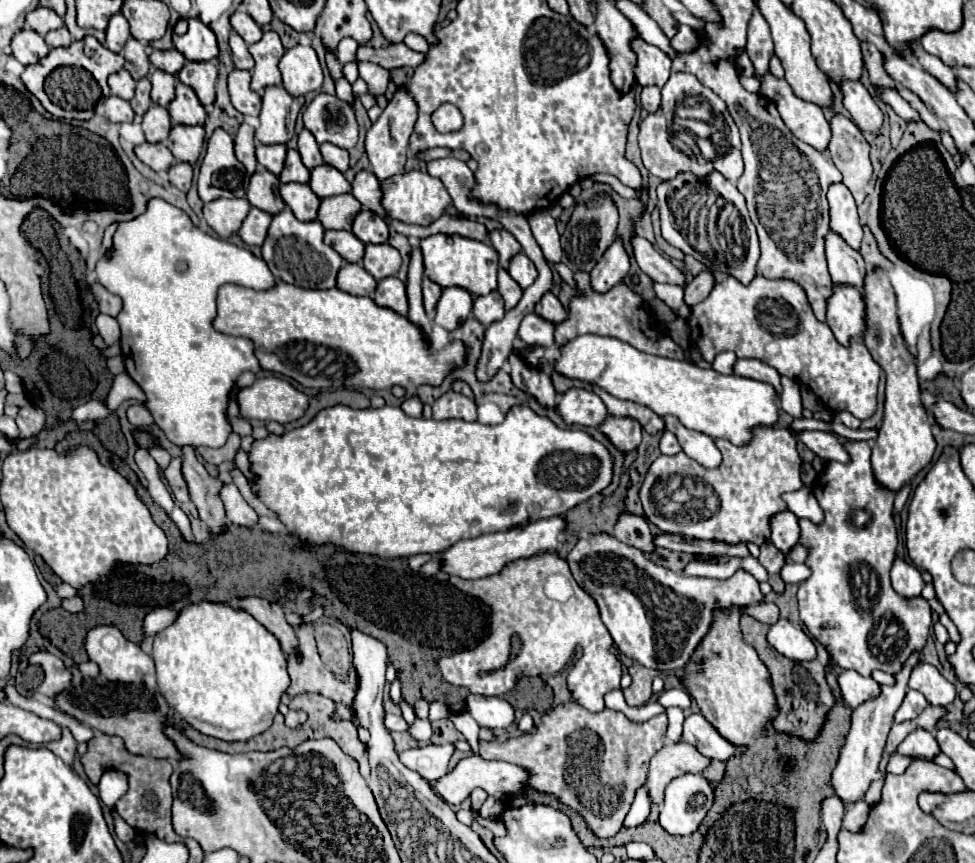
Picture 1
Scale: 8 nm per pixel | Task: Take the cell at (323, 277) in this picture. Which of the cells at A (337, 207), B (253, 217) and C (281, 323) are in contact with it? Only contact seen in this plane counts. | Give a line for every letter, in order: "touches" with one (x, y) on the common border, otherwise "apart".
A: touches (320, 223)
B: touches (267, 230)
C: touches (305, 287)

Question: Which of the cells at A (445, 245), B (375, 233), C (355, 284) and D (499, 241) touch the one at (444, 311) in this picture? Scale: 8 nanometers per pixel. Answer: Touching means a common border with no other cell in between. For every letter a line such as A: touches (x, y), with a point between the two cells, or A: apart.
A: touches (460, 287)
B: apart
C: apart
D: apart

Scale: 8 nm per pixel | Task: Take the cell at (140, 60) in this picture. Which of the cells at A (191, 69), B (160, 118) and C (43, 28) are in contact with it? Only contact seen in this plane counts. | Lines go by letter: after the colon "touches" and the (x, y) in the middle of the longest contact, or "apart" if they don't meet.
A: apart
B: apart
C: apart

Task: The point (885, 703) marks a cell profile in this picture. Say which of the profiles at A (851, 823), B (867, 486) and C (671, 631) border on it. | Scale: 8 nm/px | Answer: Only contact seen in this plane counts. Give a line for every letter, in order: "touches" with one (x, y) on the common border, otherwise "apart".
A: touches (852, 805)
B: touches (906, 661)
C: apart

